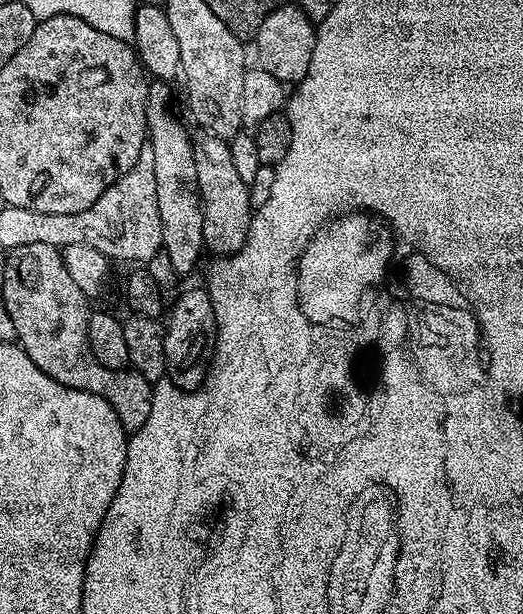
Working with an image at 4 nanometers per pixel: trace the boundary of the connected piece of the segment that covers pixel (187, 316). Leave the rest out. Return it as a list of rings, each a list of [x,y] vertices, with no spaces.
[[[184,289],[177,301],[170,303],[165,318],[165,364],[166,377],[175,386],[188,392],[199,389],[211,369],[211,357],[215,355],[217,320],[213,312],[211,297],[206,289]]]

